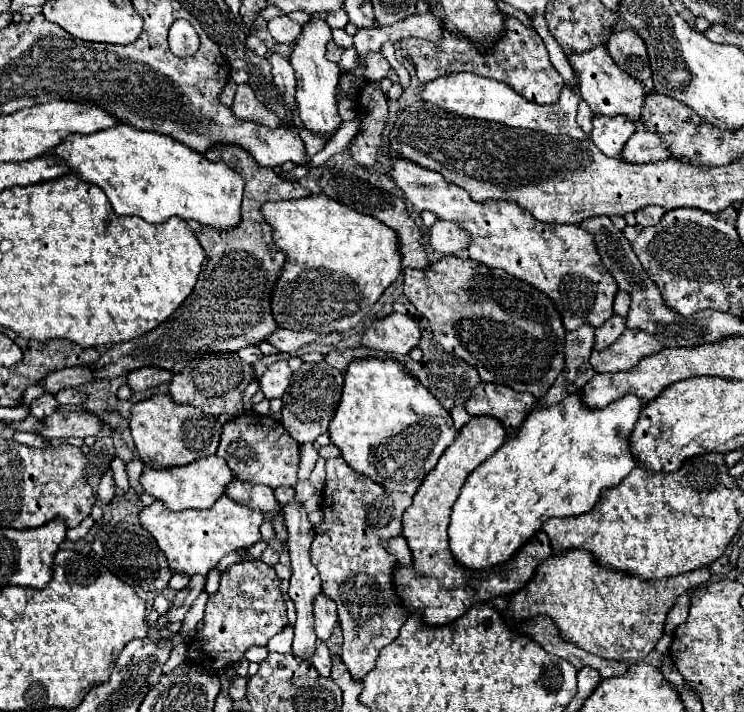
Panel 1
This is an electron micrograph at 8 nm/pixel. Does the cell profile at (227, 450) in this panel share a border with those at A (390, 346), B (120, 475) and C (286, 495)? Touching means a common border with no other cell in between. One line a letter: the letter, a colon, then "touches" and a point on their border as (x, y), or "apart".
A: apart
B: apart
C: touches (284, 485)

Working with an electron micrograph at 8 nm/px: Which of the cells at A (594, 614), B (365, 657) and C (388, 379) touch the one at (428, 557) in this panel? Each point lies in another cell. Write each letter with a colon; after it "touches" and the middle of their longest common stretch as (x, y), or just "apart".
A: touches (533, 574)
B: touches (400, 597)
C: touches (435, 464)

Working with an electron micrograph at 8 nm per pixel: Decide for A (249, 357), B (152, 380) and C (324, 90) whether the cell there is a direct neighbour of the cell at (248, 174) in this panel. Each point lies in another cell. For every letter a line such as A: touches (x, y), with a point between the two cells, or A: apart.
A: touches (247, 345)
B: touches (151, 366)
C: apart

